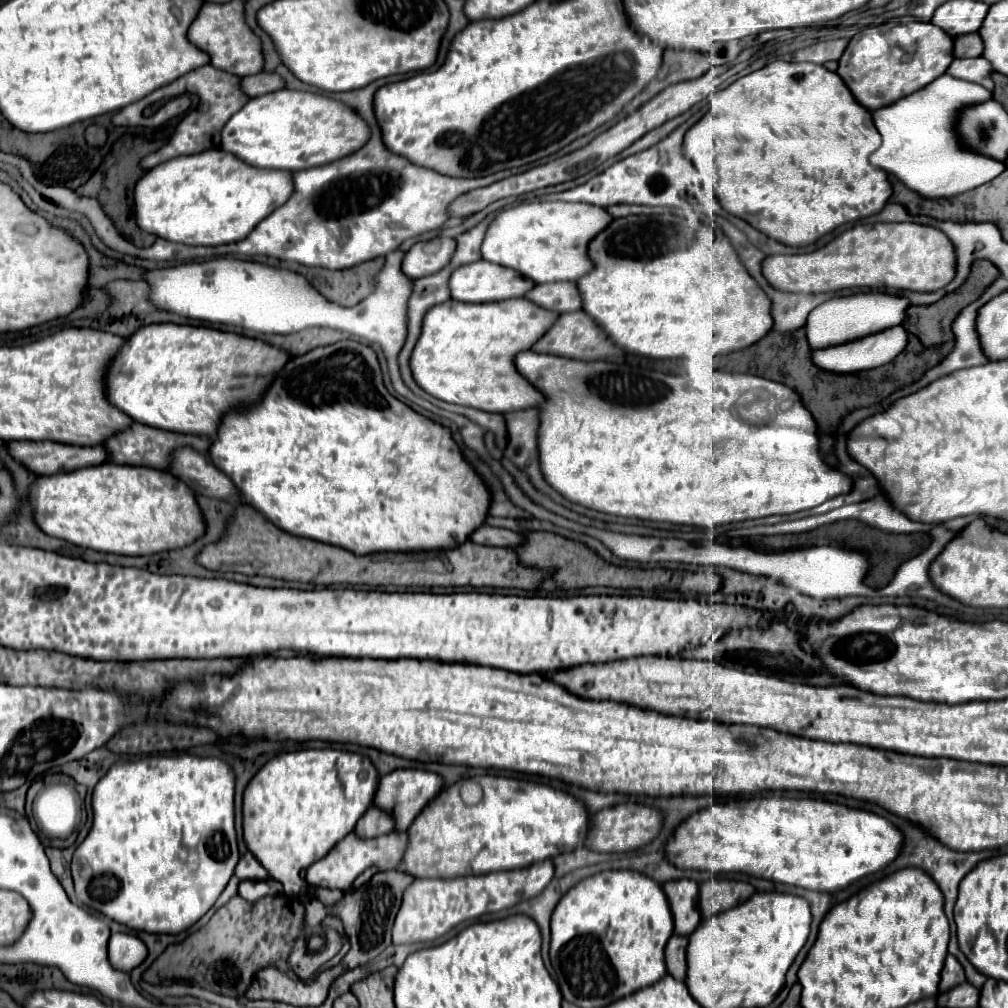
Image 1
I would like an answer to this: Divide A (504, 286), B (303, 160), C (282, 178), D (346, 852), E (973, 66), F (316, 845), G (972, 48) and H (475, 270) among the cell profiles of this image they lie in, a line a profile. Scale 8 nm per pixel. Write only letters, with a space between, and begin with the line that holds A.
A H
B
C
D
E
F
G

